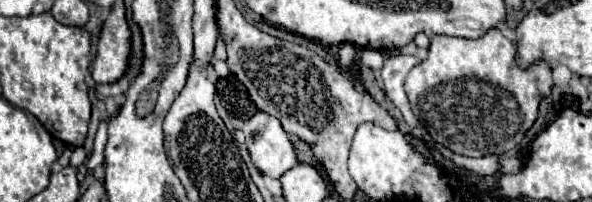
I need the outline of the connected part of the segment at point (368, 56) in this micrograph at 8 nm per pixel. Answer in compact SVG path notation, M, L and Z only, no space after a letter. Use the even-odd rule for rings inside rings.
M366 48L364 52L362 52L362 58L360 58L360 64L364 64L364 66L368 66L368 68L372 68L372 70L380 70L382 66L384 66L384 52L380 52L380 50L372 50L372 48Z

